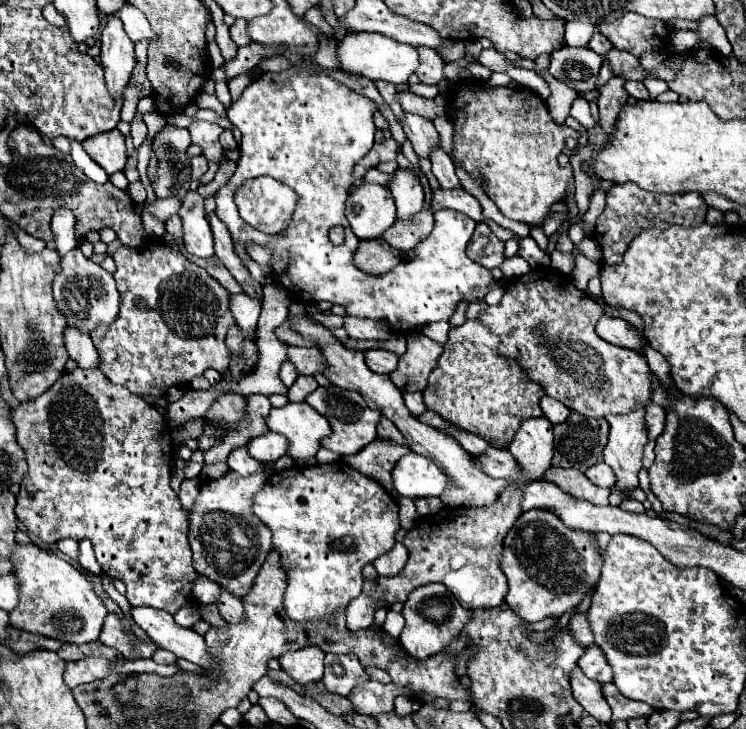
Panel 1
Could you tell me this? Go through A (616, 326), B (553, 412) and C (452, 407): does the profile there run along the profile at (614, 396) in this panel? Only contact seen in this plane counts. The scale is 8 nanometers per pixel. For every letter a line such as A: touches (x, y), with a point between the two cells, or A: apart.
A: touches (610, 342)
B: touches (558, 401)
C: touches (511, 357)

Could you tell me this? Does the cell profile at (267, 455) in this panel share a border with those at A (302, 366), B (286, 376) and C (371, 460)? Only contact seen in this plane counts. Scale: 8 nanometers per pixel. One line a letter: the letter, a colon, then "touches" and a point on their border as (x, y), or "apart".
A: apart
B: apart
C: apart

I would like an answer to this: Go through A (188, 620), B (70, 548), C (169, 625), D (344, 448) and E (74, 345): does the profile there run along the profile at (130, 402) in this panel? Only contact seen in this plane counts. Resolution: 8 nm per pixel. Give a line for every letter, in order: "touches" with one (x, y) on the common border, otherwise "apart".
A: touches (183, 607)
B: touches (67, 537)
C: touches (155, 607)
D: apart
E: touches (86, 369)

